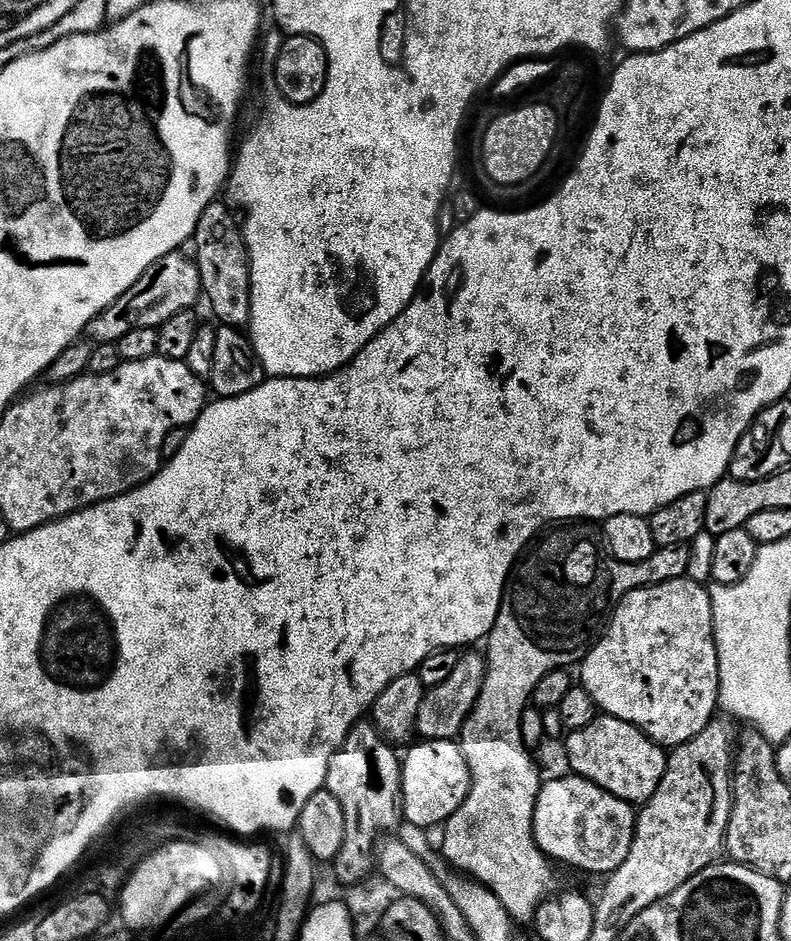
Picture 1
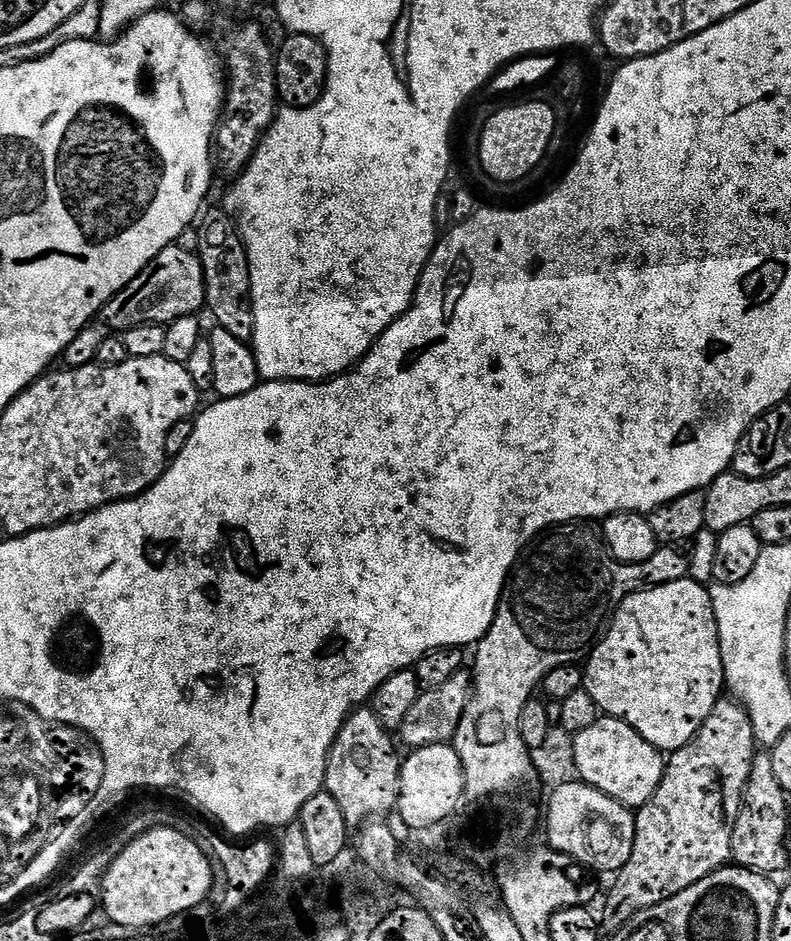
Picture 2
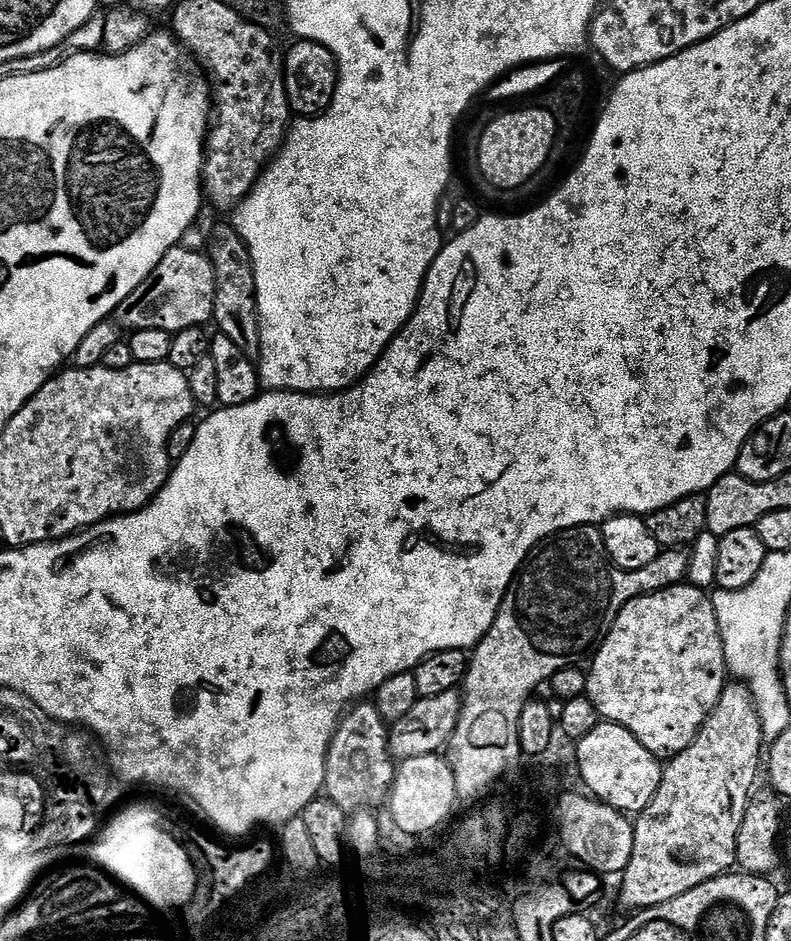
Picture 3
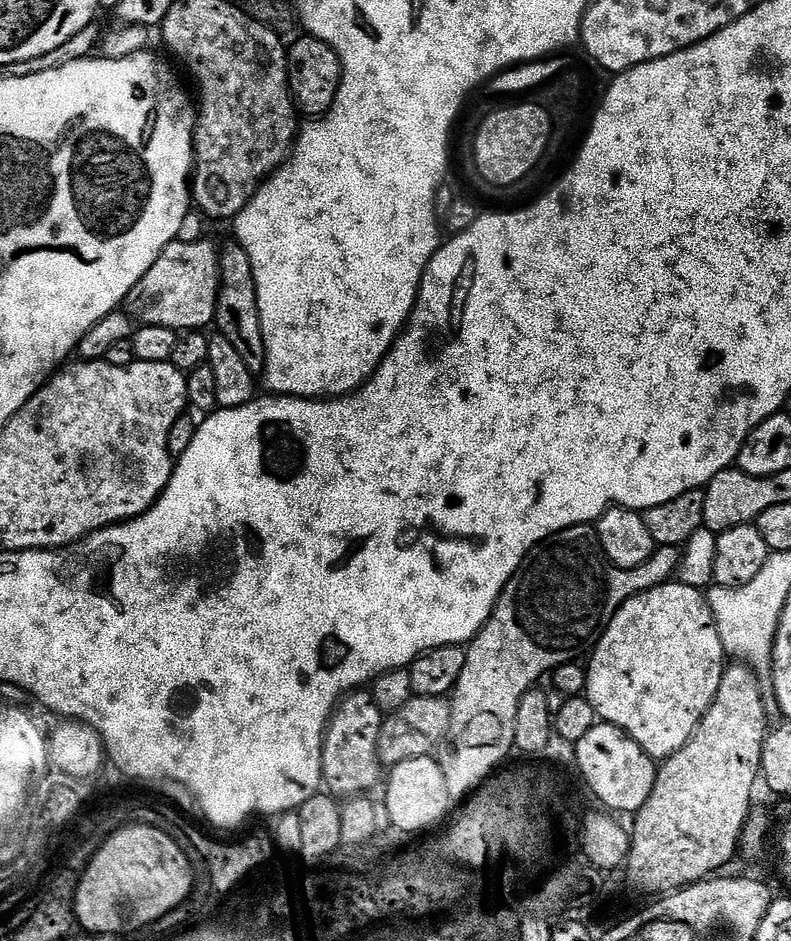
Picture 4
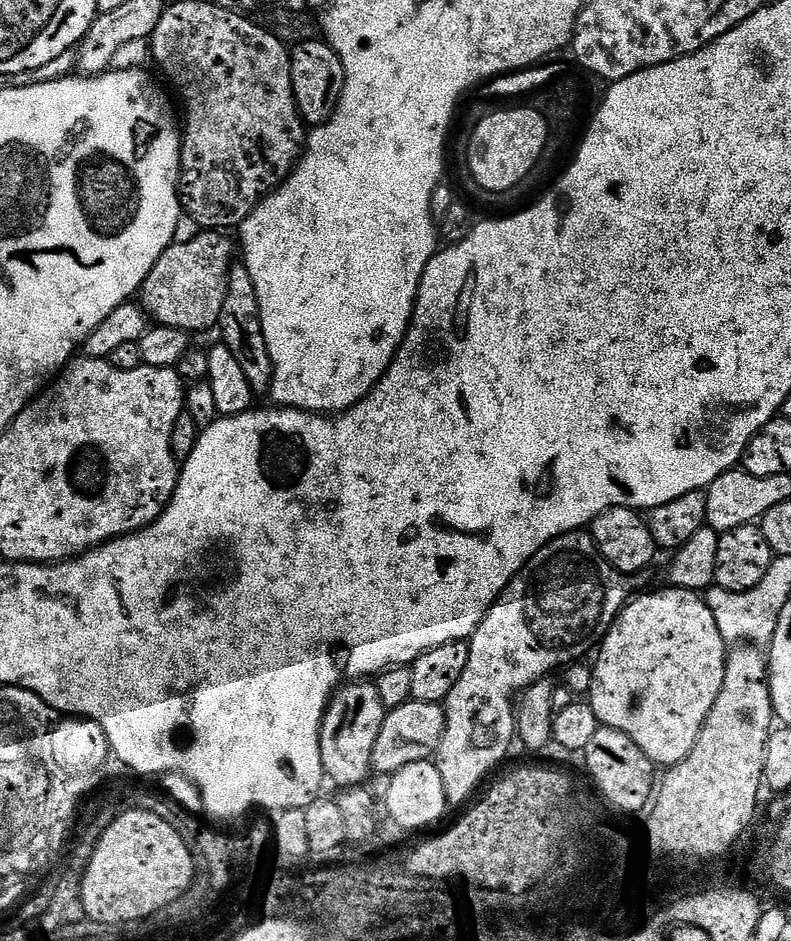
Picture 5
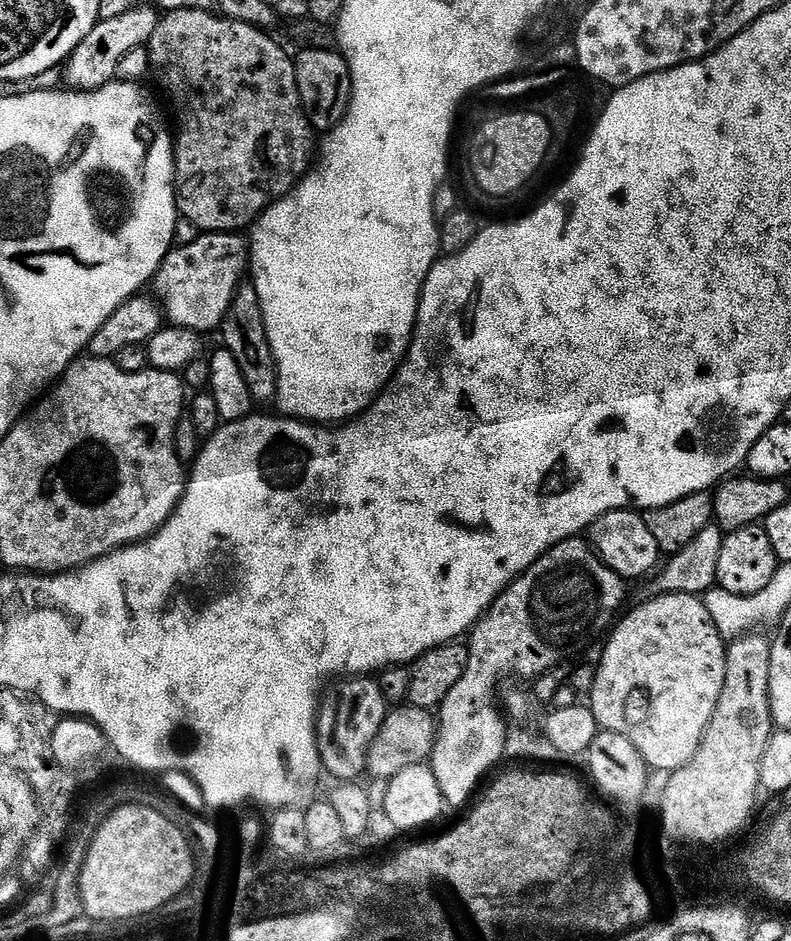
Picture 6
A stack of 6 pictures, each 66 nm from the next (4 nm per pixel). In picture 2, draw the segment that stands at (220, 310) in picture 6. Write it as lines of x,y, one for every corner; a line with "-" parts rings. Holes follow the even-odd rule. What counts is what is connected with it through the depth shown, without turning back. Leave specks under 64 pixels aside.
173,246
158,253
131,284
104,307
102,320
116,334
143,324
167,326
184,317
195,317
196,311
205,307
207,299
204,267
199,255

